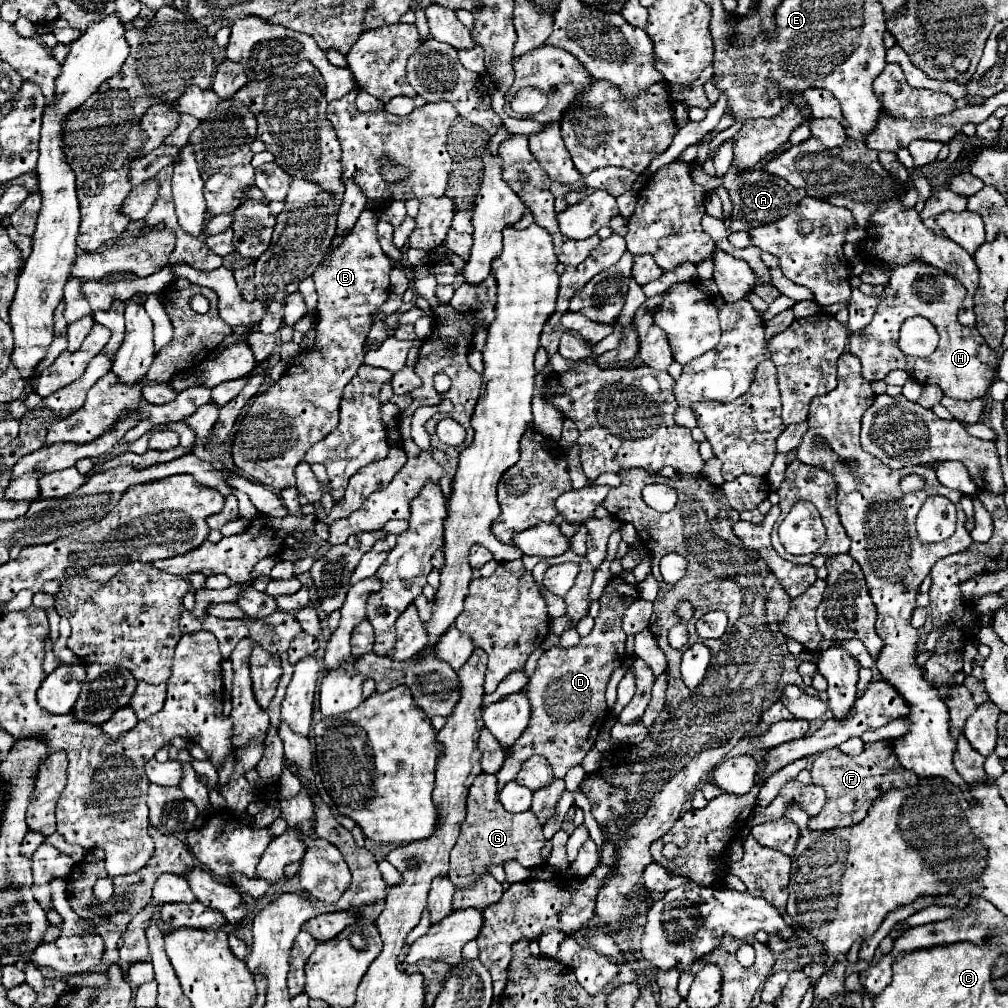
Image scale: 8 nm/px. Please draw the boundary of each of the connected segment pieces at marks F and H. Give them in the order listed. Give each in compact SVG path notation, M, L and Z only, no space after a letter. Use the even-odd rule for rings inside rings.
M830 748L820 756L816 756L810 772L812 772L812 782L824 788L826 804L820 810L820 814L808 820L808 830L834 830L834 828L854 826L866 818L866 812L872 806L872 802L890 788L906 788L918 784L918 776L912 770L902 768L898 762L882 766L882 762L874 758L848 756L842 754L838 748Z
M910 262L904 266L894 266L890 270L890 280L880 296L874 320L864 330L850 336L848 352L852 352L862 362L862 376L868 382L884 380L888 372L900 368L920 384L940 386L948 398L982 398L996 378L998 356L992 348L988 348L988 344L984 344L984 338L980 332L976 332L976 328L966 328L958 322L958 308L964 296L966 288L958 280L944 276L944 272L938 272L928 264ZM910 316L924 316L934 322L934 328L938 330L938 348L928 358L906 356L898 348L900 326Z

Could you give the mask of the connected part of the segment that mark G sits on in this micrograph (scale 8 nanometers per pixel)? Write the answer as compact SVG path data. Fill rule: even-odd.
M480 774L480 776L476 776L476 780L474 780L474 784L470 788L470 794L468 794L468 814L466 814L466 820L462 824L458 842L456 842L456 846L452 848L452 854L450 854L450 872L448 872L448 878L458 888L470 888L472 882L480 874L486 874L486 870L492 864L504 864L506 860L518 860L524 868L542 866L542 864L546 864L546 860L542 858L544 844L546 844L546 840L544 840L544 834L542 834L542 826L538 824L534 812L528 810L522 816L506 812L504 806L500 806L500 800L498 800L498 782L496 782L496 776L494 774Z

